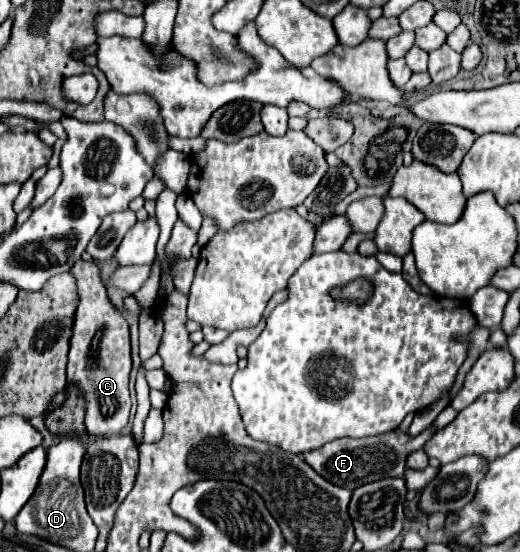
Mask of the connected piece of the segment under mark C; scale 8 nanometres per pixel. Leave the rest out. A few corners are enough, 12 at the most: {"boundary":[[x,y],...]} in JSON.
{"boundary":[[94,260],[70,270],[80,304],[68,386],[88,434],[130,416],[130,326]]}

